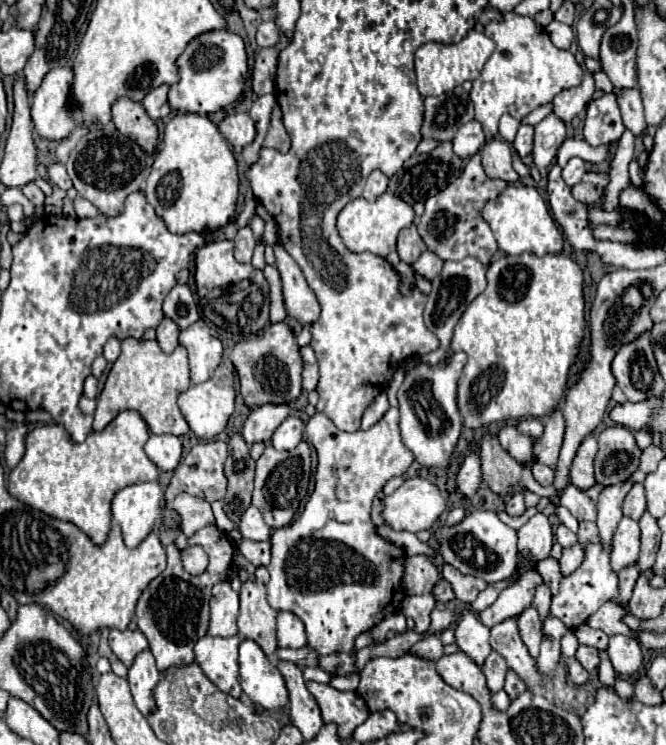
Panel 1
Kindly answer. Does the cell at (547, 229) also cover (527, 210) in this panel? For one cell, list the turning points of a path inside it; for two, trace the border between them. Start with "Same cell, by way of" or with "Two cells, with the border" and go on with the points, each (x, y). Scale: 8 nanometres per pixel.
Same cell, by way of (537, 220)

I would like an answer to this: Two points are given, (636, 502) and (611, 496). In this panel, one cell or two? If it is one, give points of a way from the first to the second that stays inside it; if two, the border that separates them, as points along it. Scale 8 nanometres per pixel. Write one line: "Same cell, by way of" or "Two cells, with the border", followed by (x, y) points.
Two cells, with the border (623, 516), (622, 505), (624, 499), (635, 485), (635, 482)

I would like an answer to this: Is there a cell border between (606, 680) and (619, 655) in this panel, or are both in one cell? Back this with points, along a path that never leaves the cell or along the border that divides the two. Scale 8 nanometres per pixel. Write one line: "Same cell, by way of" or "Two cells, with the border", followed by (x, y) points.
Two cells, with the border (607, 650), (608, 657), (610, 658), (611, 664), (614, 666), (614, 671), (617, 673), (618, 677)

